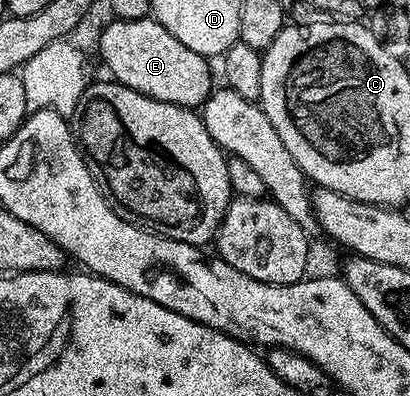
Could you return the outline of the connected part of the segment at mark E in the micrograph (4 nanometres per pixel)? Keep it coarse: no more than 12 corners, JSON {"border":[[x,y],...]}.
{"border":[[152,16],[110,20],[98,54],[113,81],[198,108],[207,55]]}

